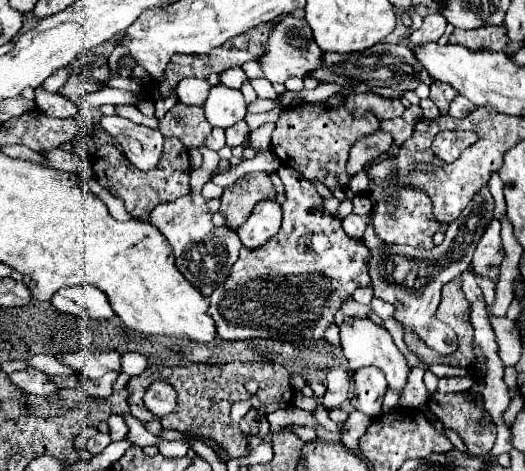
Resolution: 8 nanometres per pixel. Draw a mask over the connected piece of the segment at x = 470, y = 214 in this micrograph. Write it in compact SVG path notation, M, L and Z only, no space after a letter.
M487 186L473 196L469 206L463 210L463 214L453 220L445 232L445 240L441 246L435 246L435 250L421 250L413 246L399 246L399 244L383 244L383 248L371 250L371 264L367 264L367 270L371 274L371 288L359 288L353 292L353 298L361 304L369 304L373 294L389 304L395 306L393 318L403 326L411 328L419 340L423 340L431 350L439 354L453 354L457 350L457 338L455 332L435 318L441 288L461 272L465 272L471 266L475 246L479 238L483 236L483 230L493 218L493 198L487 190Z

